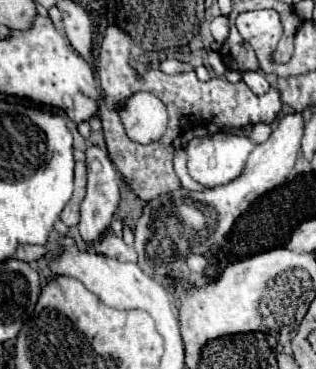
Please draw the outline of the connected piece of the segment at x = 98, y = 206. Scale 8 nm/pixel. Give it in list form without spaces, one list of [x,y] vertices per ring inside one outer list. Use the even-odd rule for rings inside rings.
[[[90,146],[86,150],[86,166],[88,166],[88,186],[86,186],[86,196],[80,202],[78,230],[80,230],[82,240],[90,246],[110,226],[112,216],[118,210],[118,204],[120,204],[120,174],[114,168],[108,154],[104,150],[100,150],[98,146]]]

